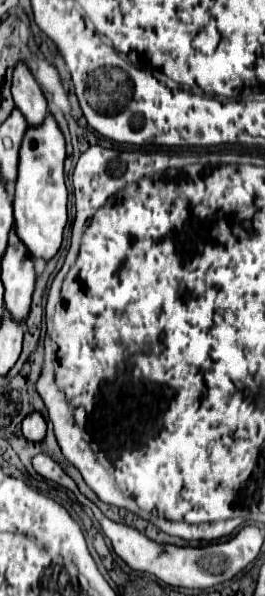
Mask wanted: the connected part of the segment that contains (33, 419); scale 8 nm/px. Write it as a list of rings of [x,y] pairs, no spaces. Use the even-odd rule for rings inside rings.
[[[33,411],[23,419],[23,435],[29,441],[41,441],[45,437],[45,429],[47,429],[47,425],[39,411]]]

